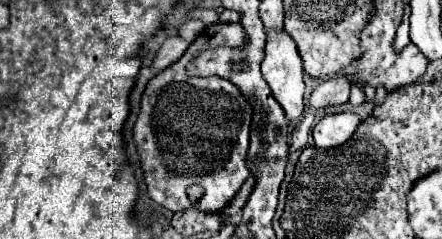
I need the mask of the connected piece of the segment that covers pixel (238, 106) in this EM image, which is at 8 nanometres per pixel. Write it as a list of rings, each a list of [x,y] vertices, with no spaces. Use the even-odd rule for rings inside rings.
[[[219,22],[207,26],[197,40],[189,44],[181,60],[149,80],[143,94],[141,112],[133,128],[137,152],[145,172],[149,196],[171,212],[185,208],[197,208],[209,214],[221,212],[235,198],[241,184],[249,176],[247,150],[253,108],[233,82],[217,76],[189,78],[185,72],[185,66],[205,48],[239,46],[239,38],[247,38],[241,24]],[[191,184],[201,184],[205,188],[203,198],[195,204],[185,192]]]

